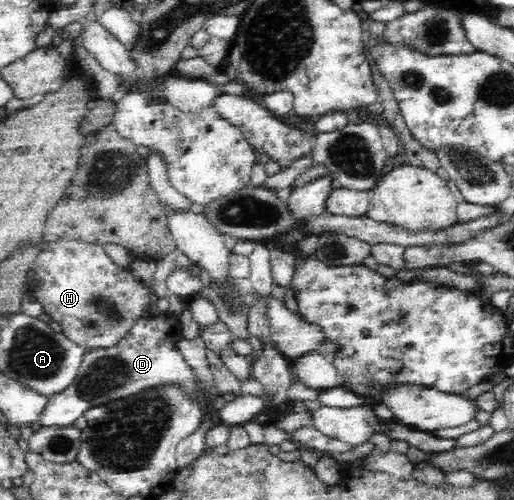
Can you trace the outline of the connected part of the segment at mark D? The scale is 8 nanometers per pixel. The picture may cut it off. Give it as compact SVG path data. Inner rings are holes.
M167 313L159 317L147 315L132 326L132 329L115 346L87 350L77 378L63 391L48 397L45 408L39 414L43 427L73 425L89 407L101 402L125 398L161 384L179 382L189 393L197 384L194 370L187 366L183 355L177 351L176 342L182 330L179 320Z

